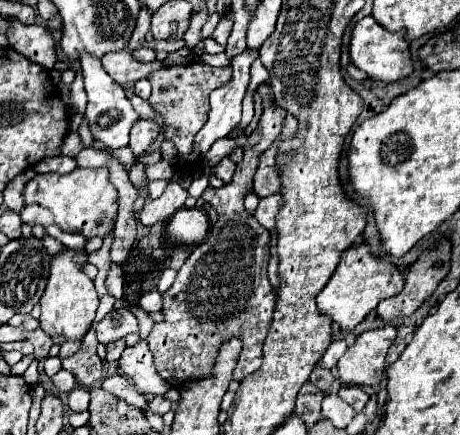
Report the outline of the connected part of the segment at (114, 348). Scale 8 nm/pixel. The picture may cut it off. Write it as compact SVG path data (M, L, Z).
M119 340L119 342L113 342L111 346L107 346L107 362L117 362L119 358L121 358L121 354L123 354L123 350L125 350L125 340Z

